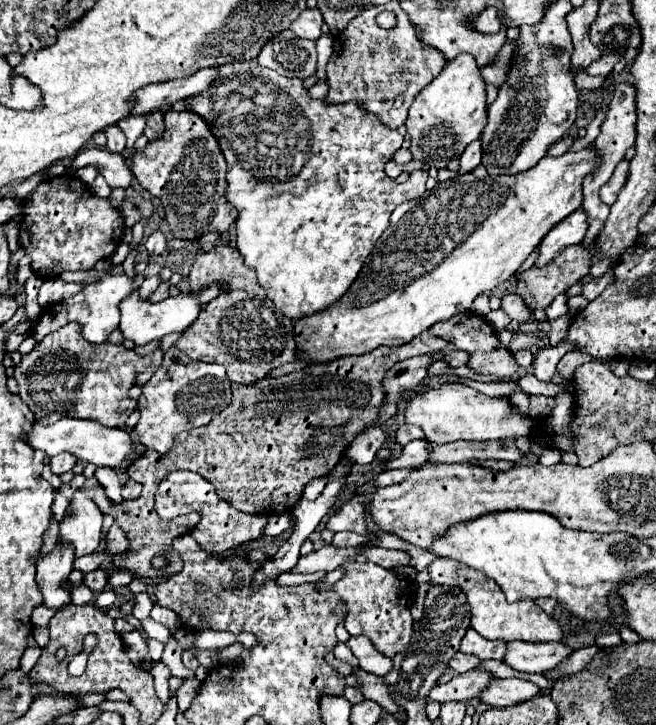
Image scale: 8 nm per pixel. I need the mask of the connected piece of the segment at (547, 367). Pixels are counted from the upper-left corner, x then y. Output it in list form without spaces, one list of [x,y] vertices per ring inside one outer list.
[[[559,342],[557,346],[545,346],[545,348],[539,348],[537,354],[535,354],[535,360],[533,360],[533,374],[539,378],[539,380],[551,380],[553,374],[555,374],[555,366],[557,362],[561,360],[563,354],[574,350],[575,345],[569,342]]]

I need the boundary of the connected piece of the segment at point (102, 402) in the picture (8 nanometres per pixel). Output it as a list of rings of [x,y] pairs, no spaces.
[[[71,322],[61,330],[47,334],[29,354],[25,354],[15,366],[13,378],[19,386],[19,398],[31,408],[35,420],[41,424],[57,422],[63,412],[71,418],[97,420],[103,426],[121,428],[137,408],[137,402],[129,396],[129,388],[135,384],[137,374],[157,370],[161,360],[163,352],[159,348],[143,358],[123,344],[91,344],[81,336],[81,328]]]

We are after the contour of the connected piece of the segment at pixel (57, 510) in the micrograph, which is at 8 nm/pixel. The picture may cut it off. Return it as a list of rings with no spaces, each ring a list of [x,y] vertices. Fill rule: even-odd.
[[[57,492],[53,502],[53,516],[61,524],[65,520],[65,510],[69,510],[69,498],[65,498],[61,492]]]

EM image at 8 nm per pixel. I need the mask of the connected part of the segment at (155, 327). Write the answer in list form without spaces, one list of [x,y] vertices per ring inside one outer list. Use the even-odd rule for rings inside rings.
[[[142,274],[135,276],[133,294],[129,294],[129,298],[125,298],[125,300],[121,302],[121,306],[119,306],[119,310],[121,310],[119,330],[121,330],[121,334],[123,334],[127,340],[135,342],[137,346],[143,346],[143,344],[147,344],[147,342],[151,342],[151,340],[161,340],[165,334],[185,330],[185,326],[189,326],[189,324],[197,318],[197,314],[201,312],[201,308],[203,308],[209,300],[213,300],[213,298],[217,298],[221,292],[227,292],[227,290],[229,290],[229,284],[227,284],[227,282],[213,282],[213,284],[205,286],[199,294],[191,294],[191,292],[183,294],[183,292],[181,292],[179,296],[173,296],[173,298],[167,298],[167,300],[163,300],[163,302],[151,304],[151,302],[145,302],[145,300],[139,298],[139,292],[137,292],[137,290],[139,290],[139,285],[141,285],[143,281],[144,276]]]

